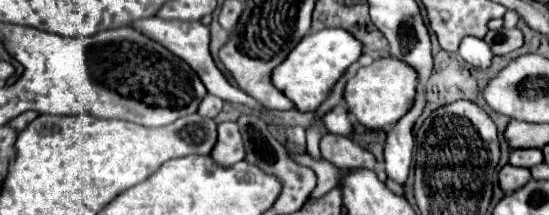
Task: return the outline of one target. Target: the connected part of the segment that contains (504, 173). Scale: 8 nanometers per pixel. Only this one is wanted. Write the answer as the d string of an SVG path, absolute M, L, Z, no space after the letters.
M506 164L498 172L498 184L500 184L504 194L512 194L514 190L522 188L528 180L530 180L530 170L528 168L516 168L516 166Z

